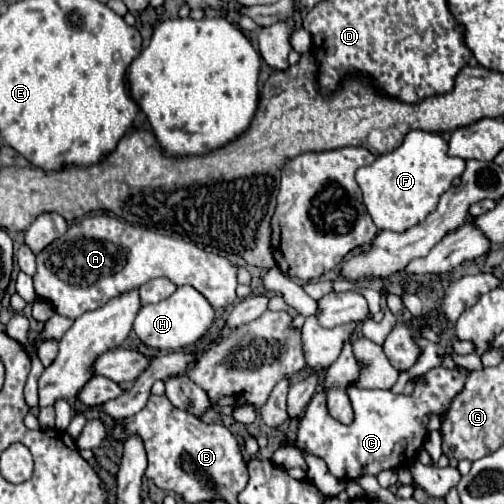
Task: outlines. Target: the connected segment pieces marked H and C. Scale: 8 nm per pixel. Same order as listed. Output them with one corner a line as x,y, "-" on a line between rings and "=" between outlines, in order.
179,286
169,298
157,304
143,306
135,318
133,330
137,338
149,348
177,350
195,344
201,336
207,334
211,324
213,324
213,308
207,302
207,298
201,292
197,292
193,286
=
433,368
423,376
421,382
415,384
411,396
393,394
391,390
365,390
349,386
349,398
355,412
355,420
349,426
333,420
327,414
325,394
319,390
305,408
305,416
299,422
295,446
323,458
329,472
345,482
365,474
377,476
383,468
407,468
415,462
417,452
425,442
429,414
441,414
445,408
449,408
453,396
461,392
465,376
465,368

